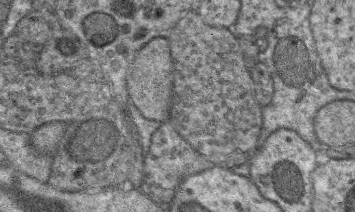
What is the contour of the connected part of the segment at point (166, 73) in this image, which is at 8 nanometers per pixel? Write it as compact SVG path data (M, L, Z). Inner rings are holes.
M155 37L137 52L127 72L127 86L130 101L141 114L161 123L169 120L172 95L172 57L166 37Z

